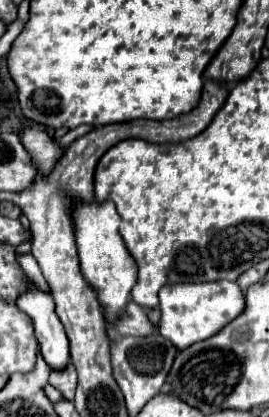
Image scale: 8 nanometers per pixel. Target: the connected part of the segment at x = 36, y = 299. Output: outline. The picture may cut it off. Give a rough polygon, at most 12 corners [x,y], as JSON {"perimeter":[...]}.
{"perimeter":[[32,285],[18,307],[32,317],[48,367],[68,367],[68,337],[52,297]]}

